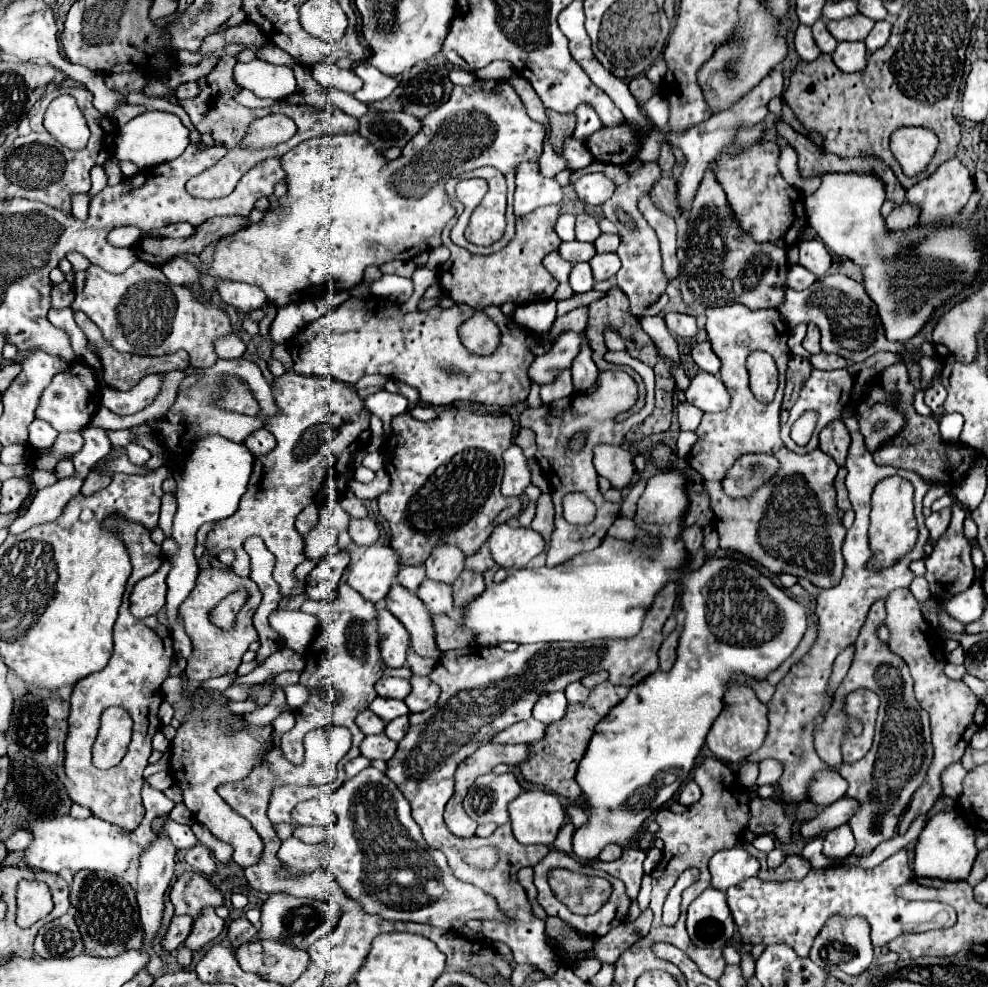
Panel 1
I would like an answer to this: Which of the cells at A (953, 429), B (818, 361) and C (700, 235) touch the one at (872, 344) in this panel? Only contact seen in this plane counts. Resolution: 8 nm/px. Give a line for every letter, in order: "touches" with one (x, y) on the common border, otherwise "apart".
A: apart
B: touches (837, 354)
C: touches (783, 297)

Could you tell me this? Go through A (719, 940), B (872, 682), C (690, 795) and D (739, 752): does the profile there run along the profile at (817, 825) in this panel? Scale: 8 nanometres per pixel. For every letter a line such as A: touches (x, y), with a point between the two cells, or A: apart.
A: apart
B: touches (859, 807)
C: apart
D: apart

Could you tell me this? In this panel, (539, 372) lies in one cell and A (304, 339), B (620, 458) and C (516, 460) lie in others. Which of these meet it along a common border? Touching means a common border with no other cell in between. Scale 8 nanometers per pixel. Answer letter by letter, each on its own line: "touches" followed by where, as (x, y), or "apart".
A: touches (528, 369)
B: apart
C: apart

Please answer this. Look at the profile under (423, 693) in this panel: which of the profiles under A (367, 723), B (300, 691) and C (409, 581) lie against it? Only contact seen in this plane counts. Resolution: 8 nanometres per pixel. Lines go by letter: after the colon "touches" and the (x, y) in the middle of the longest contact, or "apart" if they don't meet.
A: apart
B: apart
C: apart

